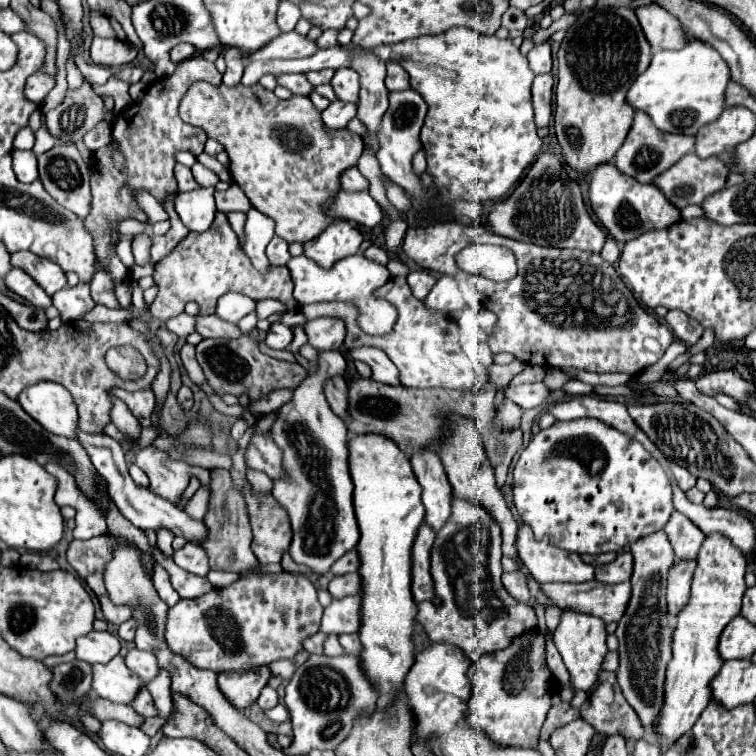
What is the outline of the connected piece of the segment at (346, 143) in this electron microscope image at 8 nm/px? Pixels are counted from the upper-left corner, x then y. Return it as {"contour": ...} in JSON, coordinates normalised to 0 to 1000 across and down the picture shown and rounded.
{"contour":[[[258,108],[239,132],[237,153],[253,167],[266,167],[276,183],[298,193],[298,201],[303,204],[303,228],[308,241],[327,257],[327,262],[343,280],[358,286],[366,294],[364,310],[374,312],[374,317],[380,317],[382,323],[403,323],[406,317],[422,312],[435,296],[451,291],[435,286],[427,278],[448,257],[451,230],[459,222],[470,220],[475,206],[480,204],[480,185],[459,169],[435,172],[425,159],[425,148],[414,140],[409,130],[385,127],[382,132],[369,132],[358,119],[348,116],[345,111],[282,114],[276,108]]]}

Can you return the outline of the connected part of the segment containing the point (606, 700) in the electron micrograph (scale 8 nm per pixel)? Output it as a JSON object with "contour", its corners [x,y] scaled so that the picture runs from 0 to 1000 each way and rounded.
{"contour":[[[792,886],[792,905],[779,918],[779,929],[769,934],[769,950],[792,971],[821,971],[835,979],[851,976],[851,958],[840,939],[824,923],[813,889]]]}

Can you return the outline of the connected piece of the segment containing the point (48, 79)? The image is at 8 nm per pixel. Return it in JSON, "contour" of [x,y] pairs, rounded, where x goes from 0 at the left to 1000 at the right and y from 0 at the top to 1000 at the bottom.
{"contour":[[[48,95],[33,108],[33,127],[44,135],[57,135],[65,119],[73,114],[73,103],[56,95]]]}

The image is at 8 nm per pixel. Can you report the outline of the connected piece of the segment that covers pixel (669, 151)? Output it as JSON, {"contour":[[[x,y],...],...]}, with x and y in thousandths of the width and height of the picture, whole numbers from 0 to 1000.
{"contour":[[[840,148],[832,180],[824,188],[824,193],[819,196],[811,217],[827,233],[835,233],[845,241],[861,241],[866,233],[880,228],[882,222],[888,222],[893,214],[898,214],[911,201],[917,201],[917,180],[882,177],[882,175],[866,169],[866,164],[861,164],[858,153],[851,153],[851,148]]]}

